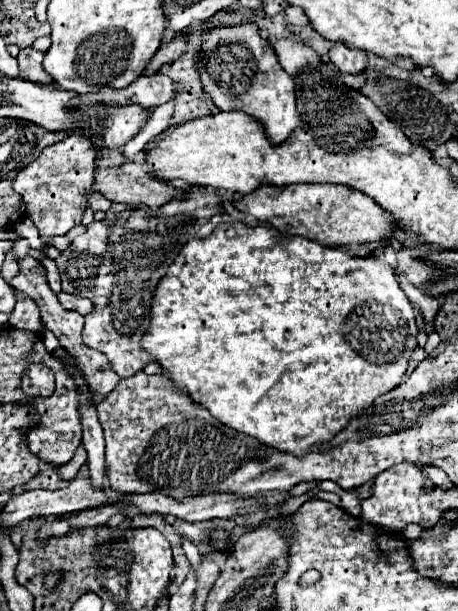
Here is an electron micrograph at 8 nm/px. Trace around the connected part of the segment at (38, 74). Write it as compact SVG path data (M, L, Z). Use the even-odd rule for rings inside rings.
M23 48L19 52L21 70L25 70L27 80L31 80L31 82L51 82L51 78L41 68L41 60L43 60L43 52L37 52L35 48Z

